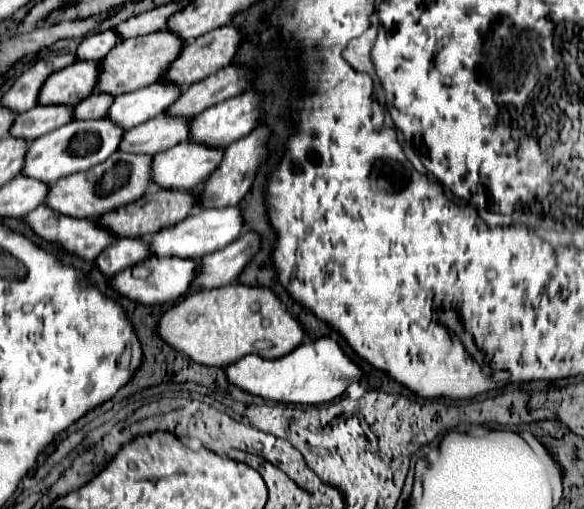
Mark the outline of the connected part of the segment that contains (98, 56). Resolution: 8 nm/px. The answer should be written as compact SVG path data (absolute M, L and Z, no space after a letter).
M106 30L106 32L100 32L100 34L90 34L76 48L76 54L78 54L76 60L100 62L118 44L118 40L120 40L118 34L114 34L112 30Z

